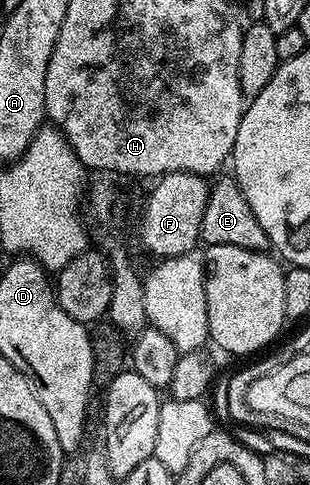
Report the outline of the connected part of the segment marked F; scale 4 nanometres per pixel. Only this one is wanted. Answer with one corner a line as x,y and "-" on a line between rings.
173,172
162,175
152,186
155,187
143,206
143,219
139,222
139,238
144,248
155,260
192,253
201,242
201,220
211,191
208,179
202,174

